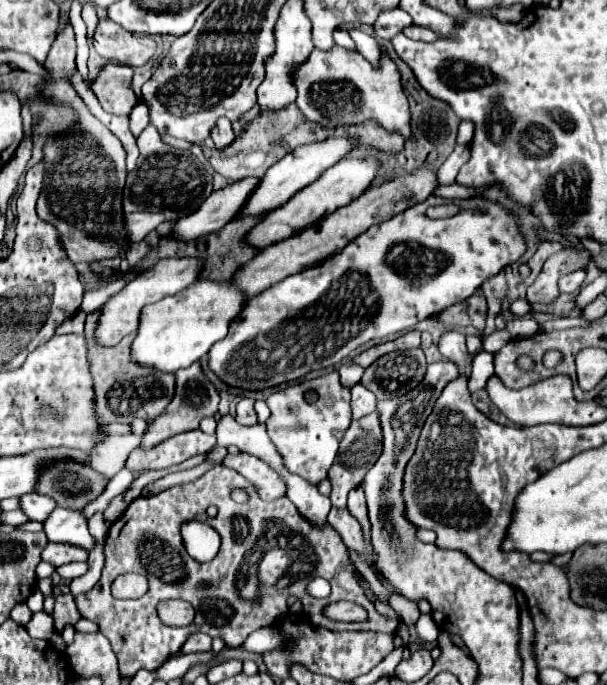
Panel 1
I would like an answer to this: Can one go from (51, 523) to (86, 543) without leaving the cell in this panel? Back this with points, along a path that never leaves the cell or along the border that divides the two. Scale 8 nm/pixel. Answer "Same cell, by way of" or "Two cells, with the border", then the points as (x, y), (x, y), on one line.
Same cell, by way of (62, 532)

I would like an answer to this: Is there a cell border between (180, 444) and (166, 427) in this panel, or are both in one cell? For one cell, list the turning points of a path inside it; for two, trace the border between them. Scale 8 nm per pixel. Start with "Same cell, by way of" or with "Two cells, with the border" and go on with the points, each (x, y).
Two cells, with the border (140, 446), (145, 449), (156, 447), (159, 443), (179, 433), (200, 428)

